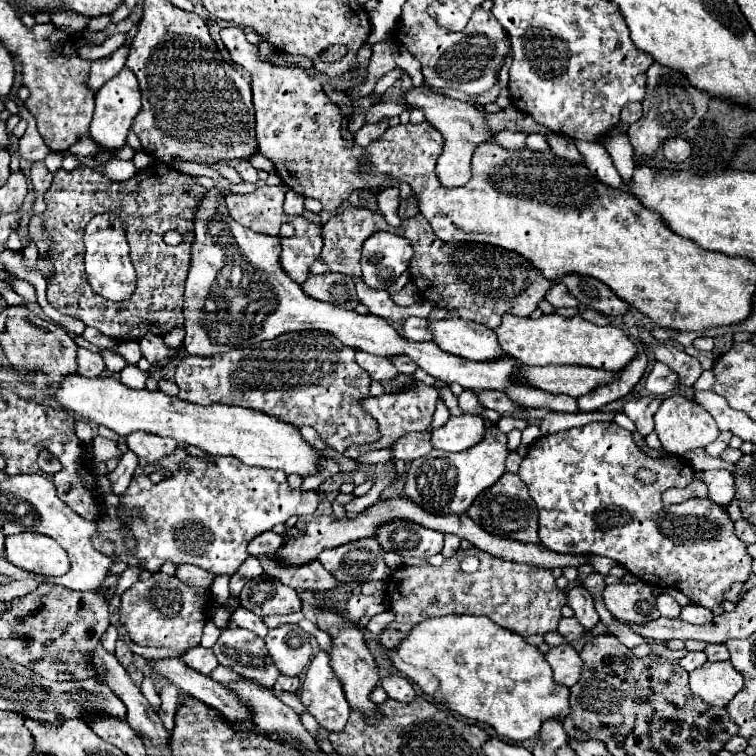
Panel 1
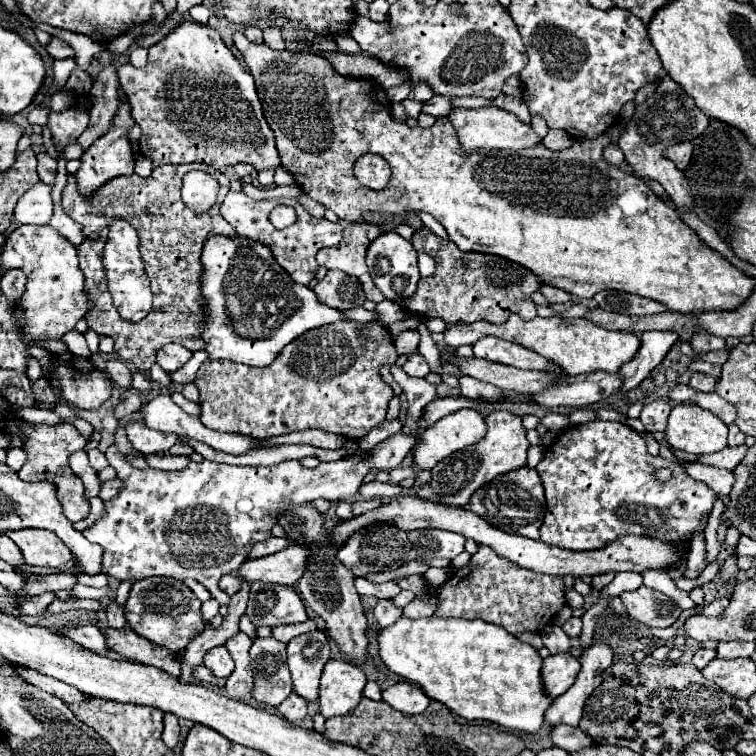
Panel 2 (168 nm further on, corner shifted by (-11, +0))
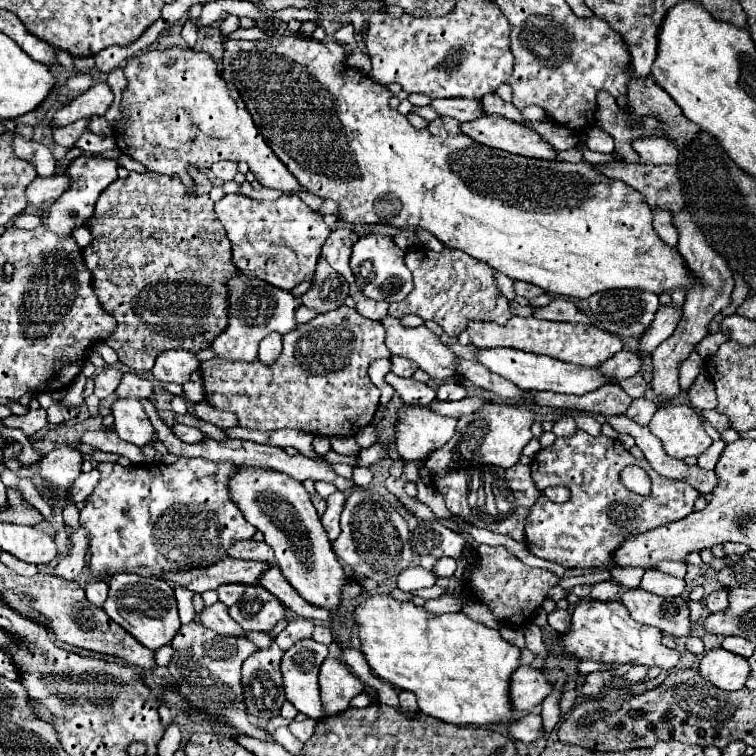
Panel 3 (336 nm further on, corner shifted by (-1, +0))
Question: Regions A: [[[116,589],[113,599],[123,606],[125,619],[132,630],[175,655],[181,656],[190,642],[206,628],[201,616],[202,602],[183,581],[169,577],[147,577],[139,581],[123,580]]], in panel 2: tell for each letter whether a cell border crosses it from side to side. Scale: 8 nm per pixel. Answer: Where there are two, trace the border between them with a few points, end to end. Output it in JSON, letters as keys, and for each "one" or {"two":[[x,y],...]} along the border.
{"A":{"two":[[133,581],[124,602],[124,608]]}}

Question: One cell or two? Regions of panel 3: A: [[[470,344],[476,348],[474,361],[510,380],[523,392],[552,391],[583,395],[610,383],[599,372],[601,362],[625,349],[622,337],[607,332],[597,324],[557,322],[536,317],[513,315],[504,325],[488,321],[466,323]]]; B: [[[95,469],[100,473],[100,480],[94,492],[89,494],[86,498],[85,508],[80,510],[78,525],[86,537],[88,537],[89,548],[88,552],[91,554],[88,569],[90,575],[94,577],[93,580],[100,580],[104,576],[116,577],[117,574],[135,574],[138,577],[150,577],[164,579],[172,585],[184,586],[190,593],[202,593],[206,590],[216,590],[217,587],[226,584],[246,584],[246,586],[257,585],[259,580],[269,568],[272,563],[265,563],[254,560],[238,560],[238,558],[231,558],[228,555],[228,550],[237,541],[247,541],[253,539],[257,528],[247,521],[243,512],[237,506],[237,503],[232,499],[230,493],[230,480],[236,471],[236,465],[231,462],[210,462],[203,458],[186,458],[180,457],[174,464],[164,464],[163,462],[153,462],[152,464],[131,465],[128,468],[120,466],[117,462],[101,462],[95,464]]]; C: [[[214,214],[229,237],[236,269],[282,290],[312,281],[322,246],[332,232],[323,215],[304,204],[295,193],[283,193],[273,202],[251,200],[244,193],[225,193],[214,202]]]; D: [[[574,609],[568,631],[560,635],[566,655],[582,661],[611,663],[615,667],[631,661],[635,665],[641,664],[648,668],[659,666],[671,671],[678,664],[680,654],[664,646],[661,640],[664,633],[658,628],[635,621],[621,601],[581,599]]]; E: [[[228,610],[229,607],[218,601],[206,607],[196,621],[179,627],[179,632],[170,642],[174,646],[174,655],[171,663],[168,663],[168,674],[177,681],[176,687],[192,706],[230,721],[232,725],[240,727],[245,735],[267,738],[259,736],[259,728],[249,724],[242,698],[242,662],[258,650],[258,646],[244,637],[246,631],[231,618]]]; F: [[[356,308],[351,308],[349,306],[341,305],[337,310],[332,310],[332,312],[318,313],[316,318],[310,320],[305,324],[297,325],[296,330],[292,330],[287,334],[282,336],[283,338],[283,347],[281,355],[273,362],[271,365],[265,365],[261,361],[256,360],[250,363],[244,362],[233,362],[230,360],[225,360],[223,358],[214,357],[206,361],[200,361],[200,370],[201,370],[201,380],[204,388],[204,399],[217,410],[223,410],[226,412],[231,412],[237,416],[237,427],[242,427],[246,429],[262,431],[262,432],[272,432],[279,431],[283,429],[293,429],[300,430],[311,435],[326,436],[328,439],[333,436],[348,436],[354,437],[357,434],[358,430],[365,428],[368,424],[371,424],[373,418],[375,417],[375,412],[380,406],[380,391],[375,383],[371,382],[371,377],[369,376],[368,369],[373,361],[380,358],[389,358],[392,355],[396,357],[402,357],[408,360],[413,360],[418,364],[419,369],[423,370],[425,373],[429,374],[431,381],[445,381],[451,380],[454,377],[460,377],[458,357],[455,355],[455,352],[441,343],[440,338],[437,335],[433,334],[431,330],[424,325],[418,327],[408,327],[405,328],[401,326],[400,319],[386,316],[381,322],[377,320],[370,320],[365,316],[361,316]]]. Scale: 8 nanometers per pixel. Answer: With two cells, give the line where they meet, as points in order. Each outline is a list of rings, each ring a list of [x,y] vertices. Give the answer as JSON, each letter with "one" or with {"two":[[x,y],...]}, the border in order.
{"A":{"two":[[476,349],[508,346],[532,353],[548,355],[577,366],[597,367]]},"B":{"two":[[228,555],[207,566],[167,572],[162,577]]},"C":"one","D":"one","E":{"two":[[196,620],[222,636],[243,636]]},"F":{"two":[[381,322],[385,332],[384,344],[391,355]]}}

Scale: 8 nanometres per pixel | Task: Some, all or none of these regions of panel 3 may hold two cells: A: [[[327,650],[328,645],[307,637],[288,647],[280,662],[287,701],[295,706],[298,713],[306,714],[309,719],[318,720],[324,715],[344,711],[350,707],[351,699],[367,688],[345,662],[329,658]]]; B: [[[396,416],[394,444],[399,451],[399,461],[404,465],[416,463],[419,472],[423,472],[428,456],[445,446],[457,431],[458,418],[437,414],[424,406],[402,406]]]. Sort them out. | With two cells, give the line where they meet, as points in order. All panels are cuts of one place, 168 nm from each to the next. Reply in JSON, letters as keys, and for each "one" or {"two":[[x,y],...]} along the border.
{"A":{"two":[[328,657],[320,664],[317,675],[320,706],[323,715]]},"B":"one"}

